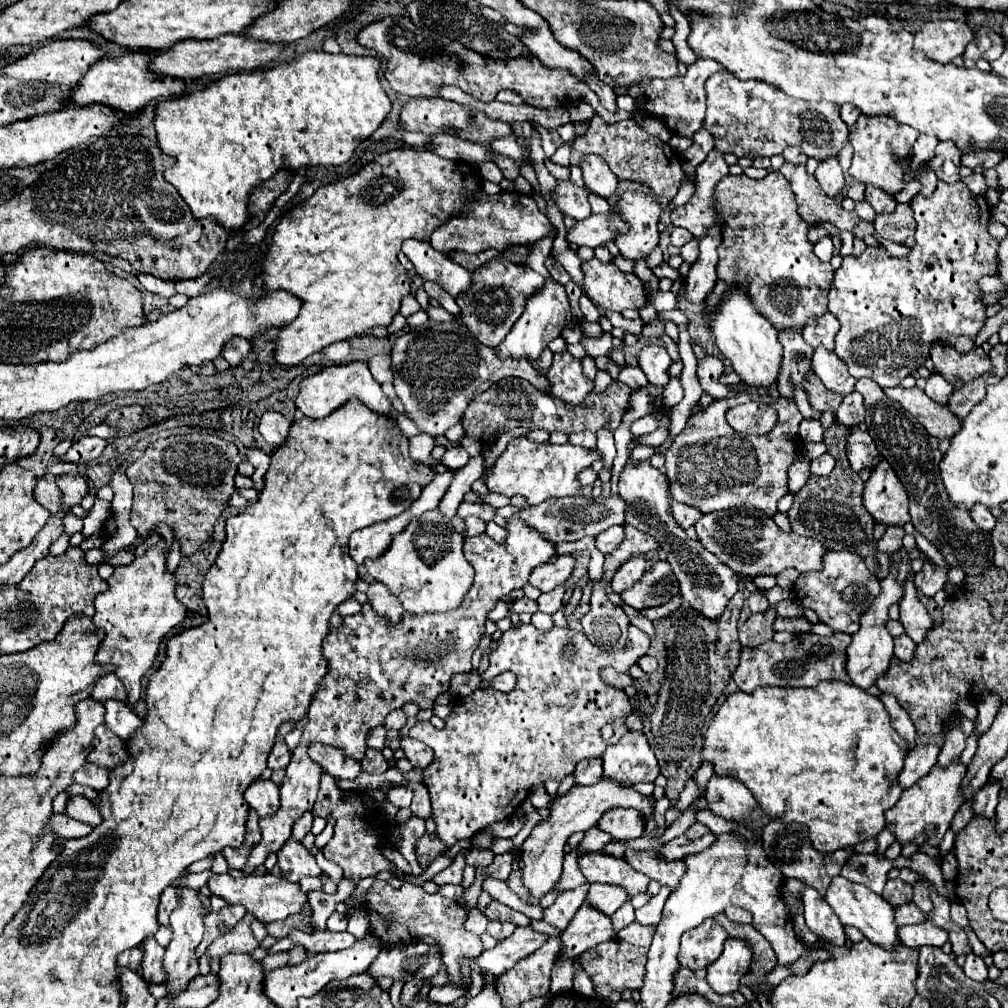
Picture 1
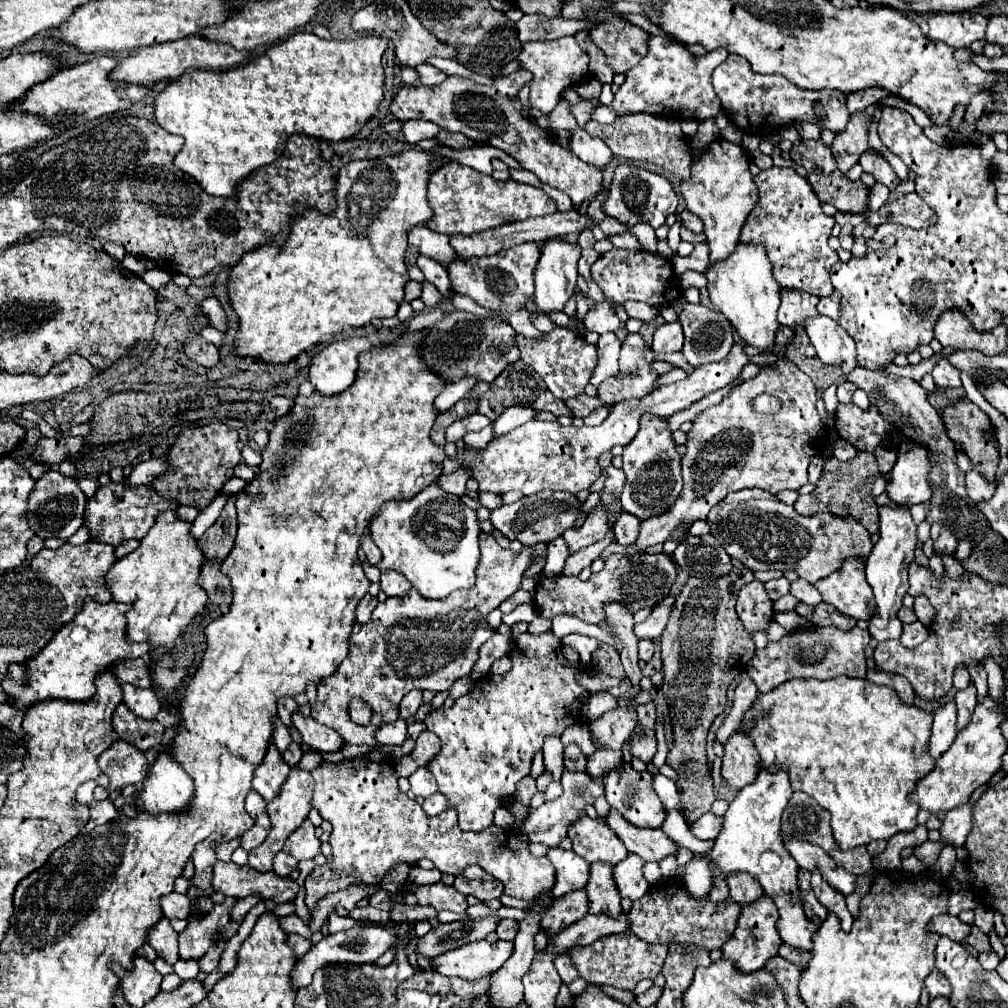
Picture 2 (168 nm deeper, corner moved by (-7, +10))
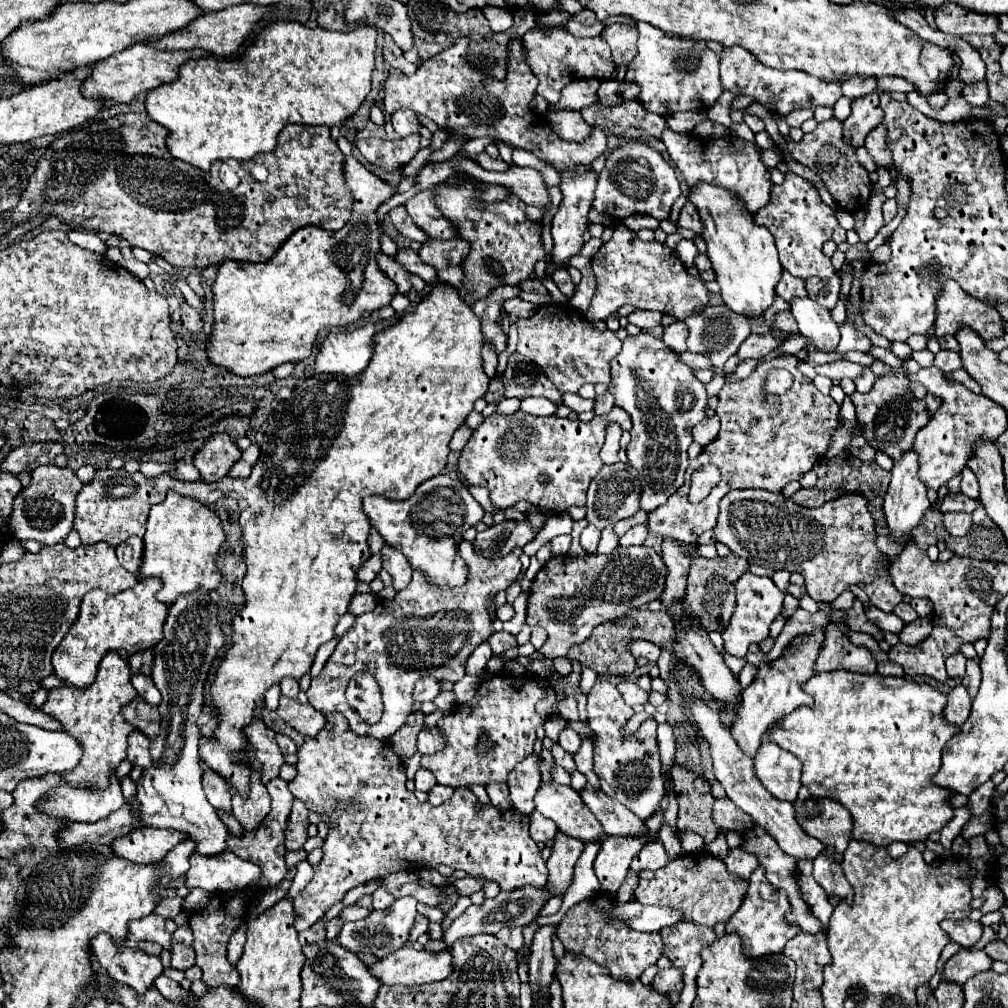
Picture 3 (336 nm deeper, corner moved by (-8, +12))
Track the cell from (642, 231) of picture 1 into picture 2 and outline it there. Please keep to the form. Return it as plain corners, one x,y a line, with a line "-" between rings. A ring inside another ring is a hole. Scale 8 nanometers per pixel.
620,164
614,170
614,178
602,208
606,216
620,220
626,228
632,228
638,222
648,222
652,224
652,228
660,228
666,222
666,218
676,212
676,206
678,206
678,196
672,184
664,176
638,166

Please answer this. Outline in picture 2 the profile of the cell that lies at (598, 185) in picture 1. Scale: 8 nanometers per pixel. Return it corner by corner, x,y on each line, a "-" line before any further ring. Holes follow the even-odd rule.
576,128
570,138
568,138
568,148
572,154
576,154
580,160
594,164
598,168
606,166
612,160
612,152
610,148
602,142
596,140
592,136
588,136
588,132
584,128

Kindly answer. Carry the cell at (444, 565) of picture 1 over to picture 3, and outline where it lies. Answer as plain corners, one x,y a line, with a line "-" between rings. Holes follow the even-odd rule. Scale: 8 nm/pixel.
439,474
423,482
413,498
393,502
381,496
363,500
363,512
369,516
371,526
383,536
383,542
399,550
413,570
423,572
425,580
433,586
463,586
469,578
469,568
457,552
465,530
483,520
483,508
469,494
467,486
455,484
447,474

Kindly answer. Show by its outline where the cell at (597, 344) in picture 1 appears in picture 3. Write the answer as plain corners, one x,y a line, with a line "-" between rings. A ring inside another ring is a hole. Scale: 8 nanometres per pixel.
623,224
615,226
613,238
591,258
591,266
597,278
597,292
585,312
587,320
607,320
609,316
617,316
619,308
625,304
633,304
639,310
659,310
683,320
693,314
695,308
707,306
709,302
705,284
687,274
683,262
667,244
641,242
635,232

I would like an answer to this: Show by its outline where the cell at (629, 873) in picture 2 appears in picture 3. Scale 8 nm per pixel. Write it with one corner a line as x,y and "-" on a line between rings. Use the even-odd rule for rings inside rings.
649,842
645,844
637,854
635,858
631,860
631,866
629,866
629,872
631,874
641,874
643,870
659,870
661,866
665,866
669,862
667,858
667,852
665,848
661,846
661,842

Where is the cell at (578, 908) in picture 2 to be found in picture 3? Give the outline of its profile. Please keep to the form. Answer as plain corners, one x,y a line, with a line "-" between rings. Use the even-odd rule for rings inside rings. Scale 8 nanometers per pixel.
557,924
543,926
535,932
533,944
531,944
531,956
529,956
529,986
547,986
551,984
557,960
551,950
553,936
557,934

